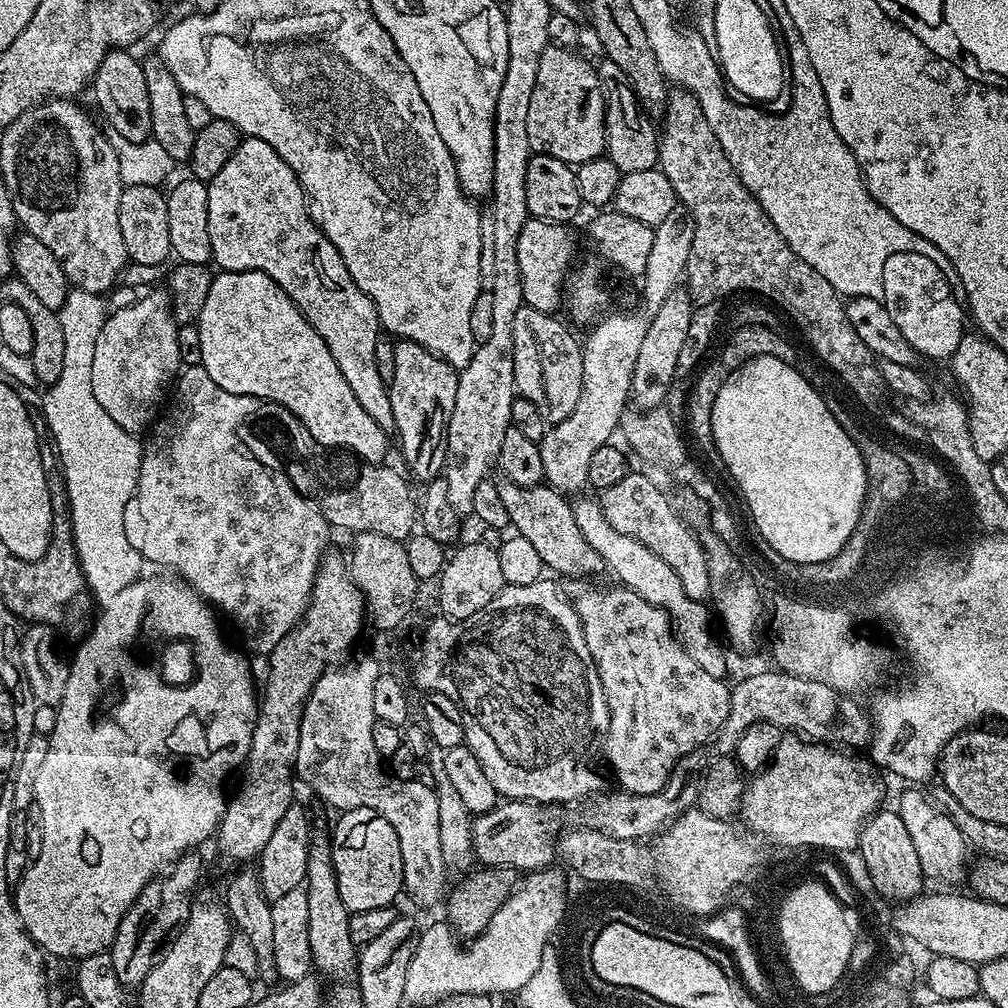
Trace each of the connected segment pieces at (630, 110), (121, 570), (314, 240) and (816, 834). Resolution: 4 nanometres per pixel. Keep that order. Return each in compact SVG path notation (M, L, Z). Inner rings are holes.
M607 58L601 59L601 64L595 65L596 77L600 80L600 89L604 95L604 150L608 159L618 166L621 174L634 170L650 170L657 167L660 158L660 132L652 125L649 113L641 104L632 88L632 81L626 78L626 73L615 62Z
M73 287L68 293L66 302L60 307L59 317L60 325L62 326L62 335L66 342L66 355L64 361L62 361L62 374L58 378L56 384L51 385L47 389L48 392L44 396L44 416L42 416L43 423L48 425L48 432L52 435L52 441L56 444L56 455L60 457L60 468L64 472L64 481L66 482L66 490L68 491L68 497L70 498L70 510L72 511L72 533L74 534L74 542L76 543L76 553L80 559L80 571L84 574L84 582L87 591L93 592L94 595L100 599L100 602L107 602L114 598L114 594L118 594L121 590L126 590L126 586L133 583L133 581L140 578L142 569L142 558L138 554L138 550L134 550L134 546L130 546L130 542L126 538L126 526L124 525L124 511L126 506L130 502L130 498L136 492L136 483L140 477L140 454L142 451L142 444L135 435L127 433L126 430L122 430L121 426L118 426L117 422L114 422L106 410L102 408L101 403L94 396L93 383L91 379L93 377L93 361L94 361L94 346L98 339L99 331L102 330L103 324L106 319L106 311L104 312L104 300L103 295L95 292L83 292L81 288Z
M250 136L241 139L238 150L234 150L234 154L230 154L230 162L226 162L226 166L222 166L222 170L218 170L218 174L214 174L214 178L207 181L207 185L208 209L210 210L210 246L212 247L212 260L215 267L225 272L258 270L262 274L274 278L274 282L278 282L278 286L282 286L282 290L286 290L286 294L295 302L298 310L310 322L310 326L314 326L314 330L318 330L322 342L326 342L326 346L330 346L330 354L334 354L334 362L338 362L338 370L342 370L342 378L346 378L350 390L354 390L354 398L358 398L362 410L366 410L366 414L370 414L370 418L374 418L374 422L378 422L380 428L395 429L394 410L390 406L388 385L382 382L382 377L378 374L378 366L374 362L376 338L382 332L378 310L371 298L362 294L362 290L358 290L358 282L354 282L354 278L350 278L350 270L346 270L346 262L342 262L342 254L338 254L338 250L334 250L334 242L330 242L330 238L324 236L320 225L316 223L310 211L309 201L304 195L304 188L298 182L294 170L290 170L290 166L286 166L286 162L278 156L278 150L274 150L274 146L270 146L270 142L262 142L262 138Z
M788 734L781 739L770 763L751 777L752 785L748 789L743 789L744 820L758 835L772 840L768 842L784 850L833 848L836 852L844 852L847 848L855 849L864 823L883 805L880 803L884 800L884 784L876 780L877 773L867 759L859 760L848 752L816 743L820 742L796 734Z

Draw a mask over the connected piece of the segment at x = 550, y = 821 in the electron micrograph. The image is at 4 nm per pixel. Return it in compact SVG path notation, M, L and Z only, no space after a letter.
M527 800L511 801L508 816L501 810L479 813L472 822L472 851L481 865L510 868L521 873L547 869L554 860L554 833L557 831L556 808Z

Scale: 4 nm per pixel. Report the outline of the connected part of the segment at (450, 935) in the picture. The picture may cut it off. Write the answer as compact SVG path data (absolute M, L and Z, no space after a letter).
M513 892L508 895L506 902L494 914L494 918L485 926L483 932L471 941L469 948L463 948L447 923L432 924L421 931L418 936L418 947L410 962L410 970L406 970L405 1001L411 1004L432 1004L458 994L497 994L496 992L514 992L518 988L531 985L537 979L536 971L543 960L544 944L520 944L520 940L532 940L532 936L524 936L524 928L520 928L520 896Z

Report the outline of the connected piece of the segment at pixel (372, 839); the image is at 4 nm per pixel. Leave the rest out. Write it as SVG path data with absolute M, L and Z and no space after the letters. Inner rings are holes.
M349 808L336 824L336 833L331 833L332 861L338 878L338 894L342 894L342 902L349 913L362 910L378 910L378 906L389 906L396 895L401 895L404 886L404 867L402 866L402 846L398 846L398 834L394 834L394 826L369 808Z

